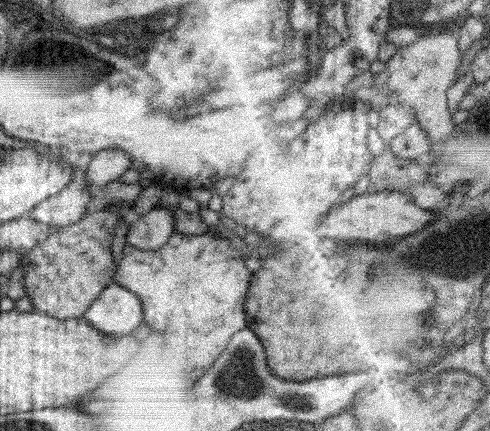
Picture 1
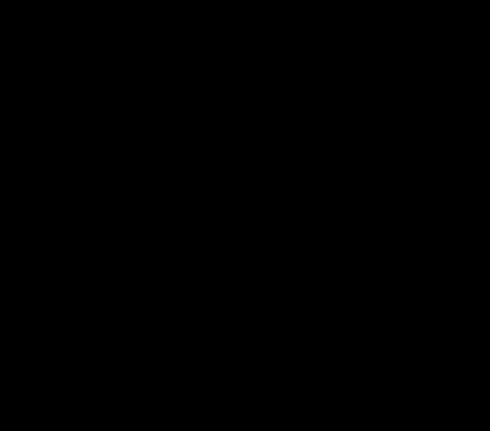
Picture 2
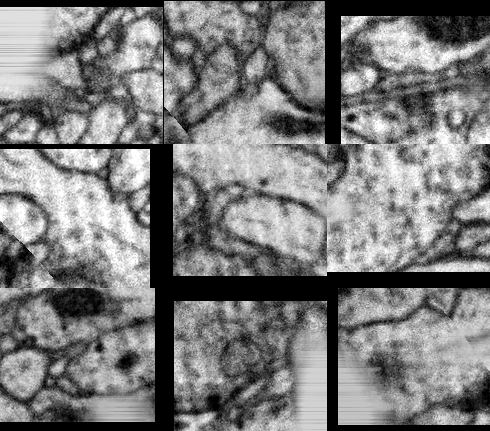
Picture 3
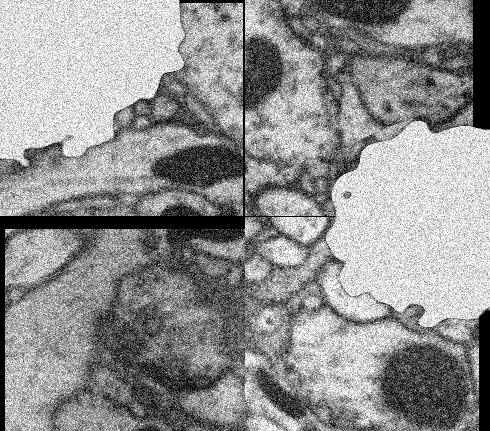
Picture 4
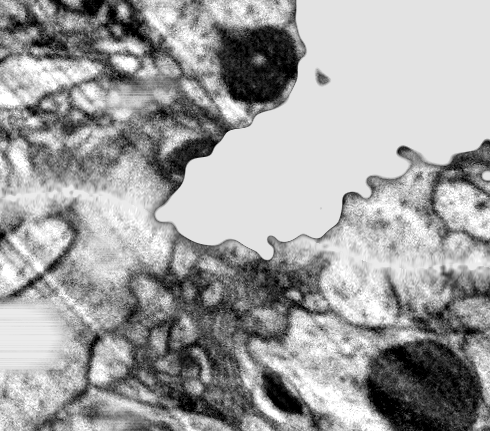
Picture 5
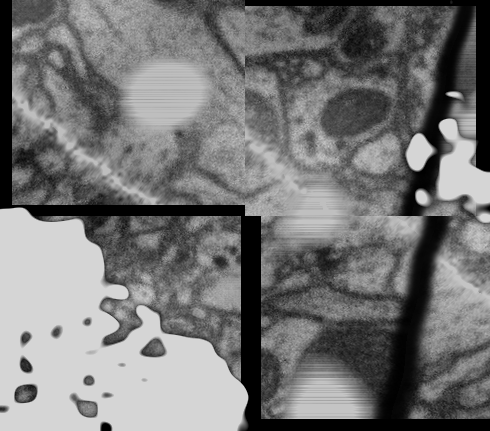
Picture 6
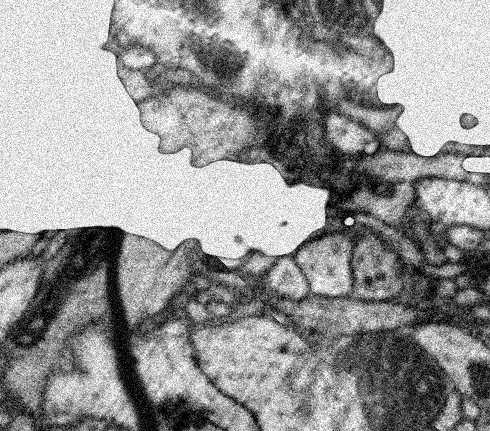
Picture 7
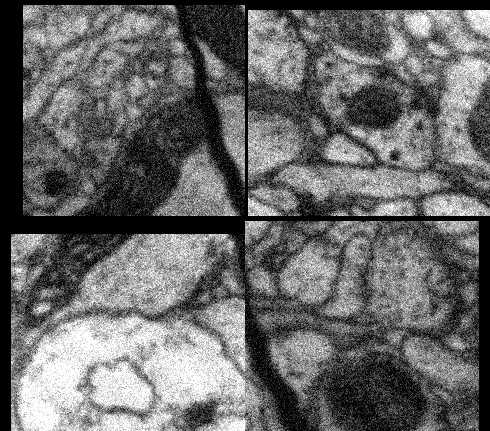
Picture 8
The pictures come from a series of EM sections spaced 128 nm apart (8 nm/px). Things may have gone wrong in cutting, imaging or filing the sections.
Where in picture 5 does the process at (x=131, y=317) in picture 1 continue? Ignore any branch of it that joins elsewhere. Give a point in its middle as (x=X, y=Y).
(x=358, y=291)

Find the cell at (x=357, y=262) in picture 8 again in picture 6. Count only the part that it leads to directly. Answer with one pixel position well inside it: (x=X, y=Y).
(x=363, y=273)

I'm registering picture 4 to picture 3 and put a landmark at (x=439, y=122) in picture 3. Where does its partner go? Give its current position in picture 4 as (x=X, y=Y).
(x=370, y=98)

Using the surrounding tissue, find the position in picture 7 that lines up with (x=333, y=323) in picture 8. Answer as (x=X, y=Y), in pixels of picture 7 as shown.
(x=346, y=306)

